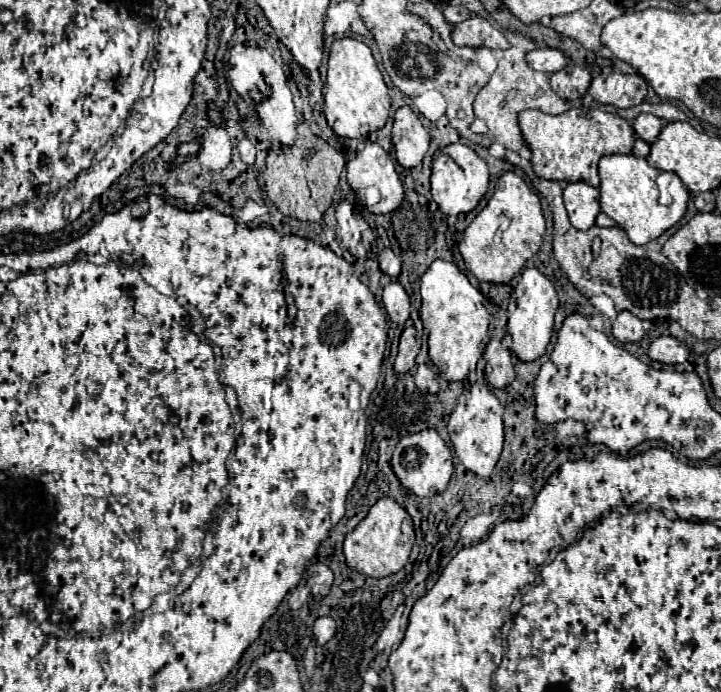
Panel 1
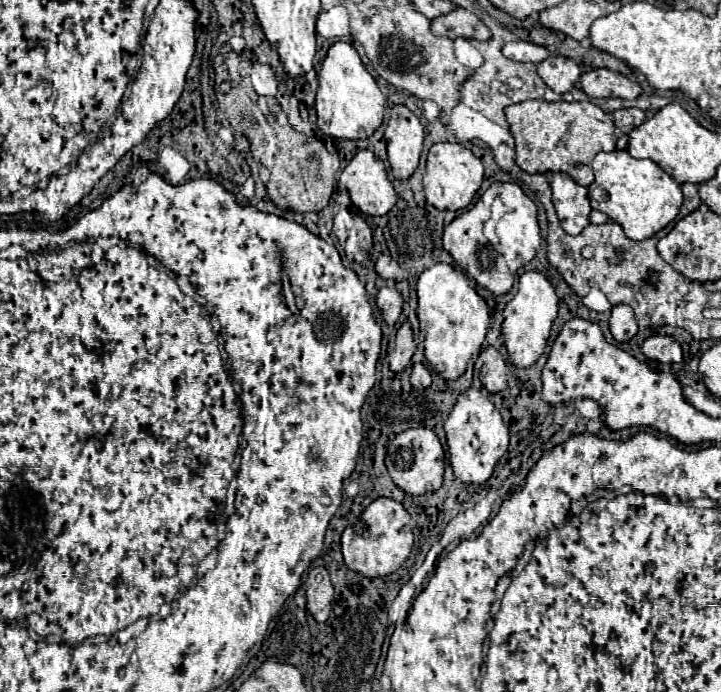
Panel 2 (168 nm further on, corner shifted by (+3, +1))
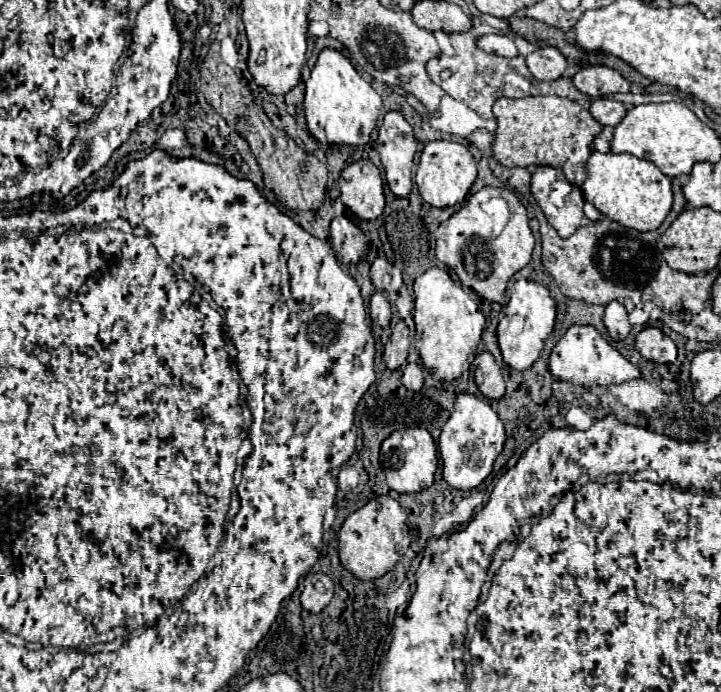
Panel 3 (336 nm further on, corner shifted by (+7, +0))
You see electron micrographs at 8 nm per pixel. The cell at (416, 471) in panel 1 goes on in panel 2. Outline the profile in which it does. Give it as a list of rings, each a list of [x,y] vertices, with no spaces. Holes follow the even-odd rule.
[[[411,428],[397,434],[395,440],[387,448],[385,464],[393,482],[407,494],[413,494],[413,496],[427,494],[427,492],[439,490],[443,484],[445,452],[437,434],[431,428]]]

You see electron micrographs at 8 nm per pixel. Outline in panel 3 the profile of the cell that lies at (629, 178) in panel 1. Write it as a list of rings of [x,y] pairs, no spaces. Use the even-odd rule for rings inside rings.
[[[597,153],[587,161],[587,179],[581,185],[585,201],[593,203],[611,221],[635,231],[655,231],[671,211],[673,193],[671,179],[663,175],[655,163],[629,153]]]

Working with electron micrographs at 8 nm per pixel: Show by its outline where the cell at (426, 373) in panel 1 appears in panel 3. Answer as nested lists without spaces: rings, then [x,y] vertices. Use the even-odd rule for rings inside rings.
[[[409,363],[403,369],[403,387],[409,391],[419,391],[423,387],[423,371],[417,363]]]

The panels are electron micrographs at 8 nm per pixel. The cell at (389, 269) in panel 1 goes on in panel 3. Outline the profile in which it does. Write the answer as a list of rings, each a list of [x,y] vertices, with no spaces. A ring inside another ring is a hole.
[[[377,257],[371,265],[371,281],[377,287],[377,291],[387,291],[387,293],[397,293],[403,285],[401,271],[393,267],[387,259]]]

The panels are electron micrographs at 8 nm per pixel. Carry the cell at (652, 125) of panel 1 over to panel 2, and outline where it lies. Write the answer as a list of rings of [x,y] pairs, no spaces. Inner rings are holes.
[[[623,108],[623,110],[615,110],[613,114],[613,120],[615,120],[615,126],[619,130],[623,130],[625,134],[629,134],[631,130],[635,130],[637,126],[641,126],[645,120],[647,120],[647,114],[639,108]]]

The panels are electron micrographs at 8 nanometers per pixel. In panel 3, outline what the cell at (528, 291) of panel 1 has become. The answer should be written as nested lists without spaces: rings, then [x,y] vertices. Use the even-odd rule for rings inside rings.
[[[519,279],[511,287],[509,303],[503,309],[503,317],[497,325],[497,337],[499,337],[499,349],[503,351],[503,361],[511,369],[525,371],[529,369],[539,353],[545,347],[547,337],[551,335],[555,325],[555,301],[549,295],[549,289],[541,283]]]

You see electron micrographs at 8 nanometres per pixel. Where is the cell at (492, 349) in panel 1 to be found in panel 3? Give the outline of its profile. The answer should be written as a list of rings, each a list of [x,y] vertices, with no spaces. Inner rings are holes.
[[[485,351],[475,357],[475,363],[477,363],[477,373],[475,373],[477,387],[483,393],[483,397],[491,401],[501,399],[505,393],[505,381],[501,375],[501,367],[495,363],[495,357],[489,351]]]

